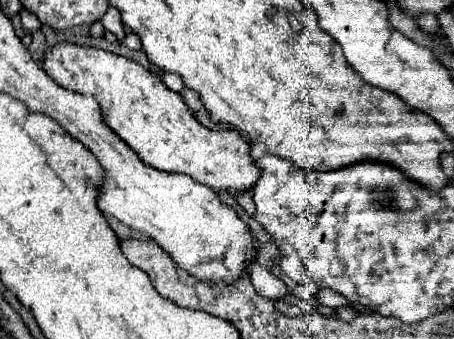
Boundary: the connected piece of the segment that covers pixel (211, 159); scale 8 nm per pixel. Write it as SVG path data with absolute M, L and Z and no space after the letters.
M58 43L52 53L44 55L42 69L60 87L94 95L106 123L116 129L118 137L122 137L150 167L168 173L184 173L210 189L224 189L236 195L246 193L256 185L260 167L250 157L250 141L234 129L230 129L230 133L214 133L202 127L180 93L170 91L160 77L136 61L94 47Z

